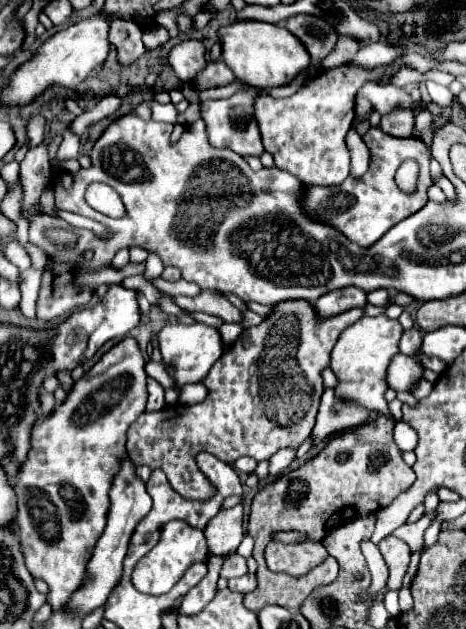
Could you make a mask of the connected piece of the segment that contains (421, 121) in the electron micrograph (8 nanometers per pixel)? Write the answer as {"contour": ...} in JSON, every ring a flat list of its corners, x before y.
{"contour":[[428,110,419,112,415,117,415,126,423,134,430,131,430,125,432,121,432,115]]}

